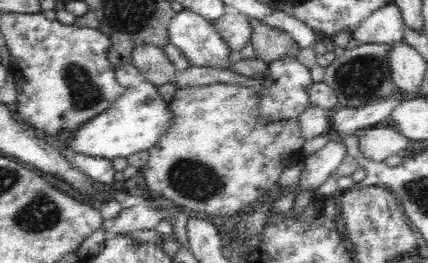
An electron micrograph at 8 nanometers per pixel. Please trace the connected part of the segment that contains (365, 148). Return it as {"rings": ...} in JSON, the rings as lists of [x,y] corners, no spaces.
{"rings":[[[385,123],[369,126],[364,129],[363,134],[359,133],[357,147],[366,159],[383,162],[402,149],[407,149],[408,140],[399,131]]]}

